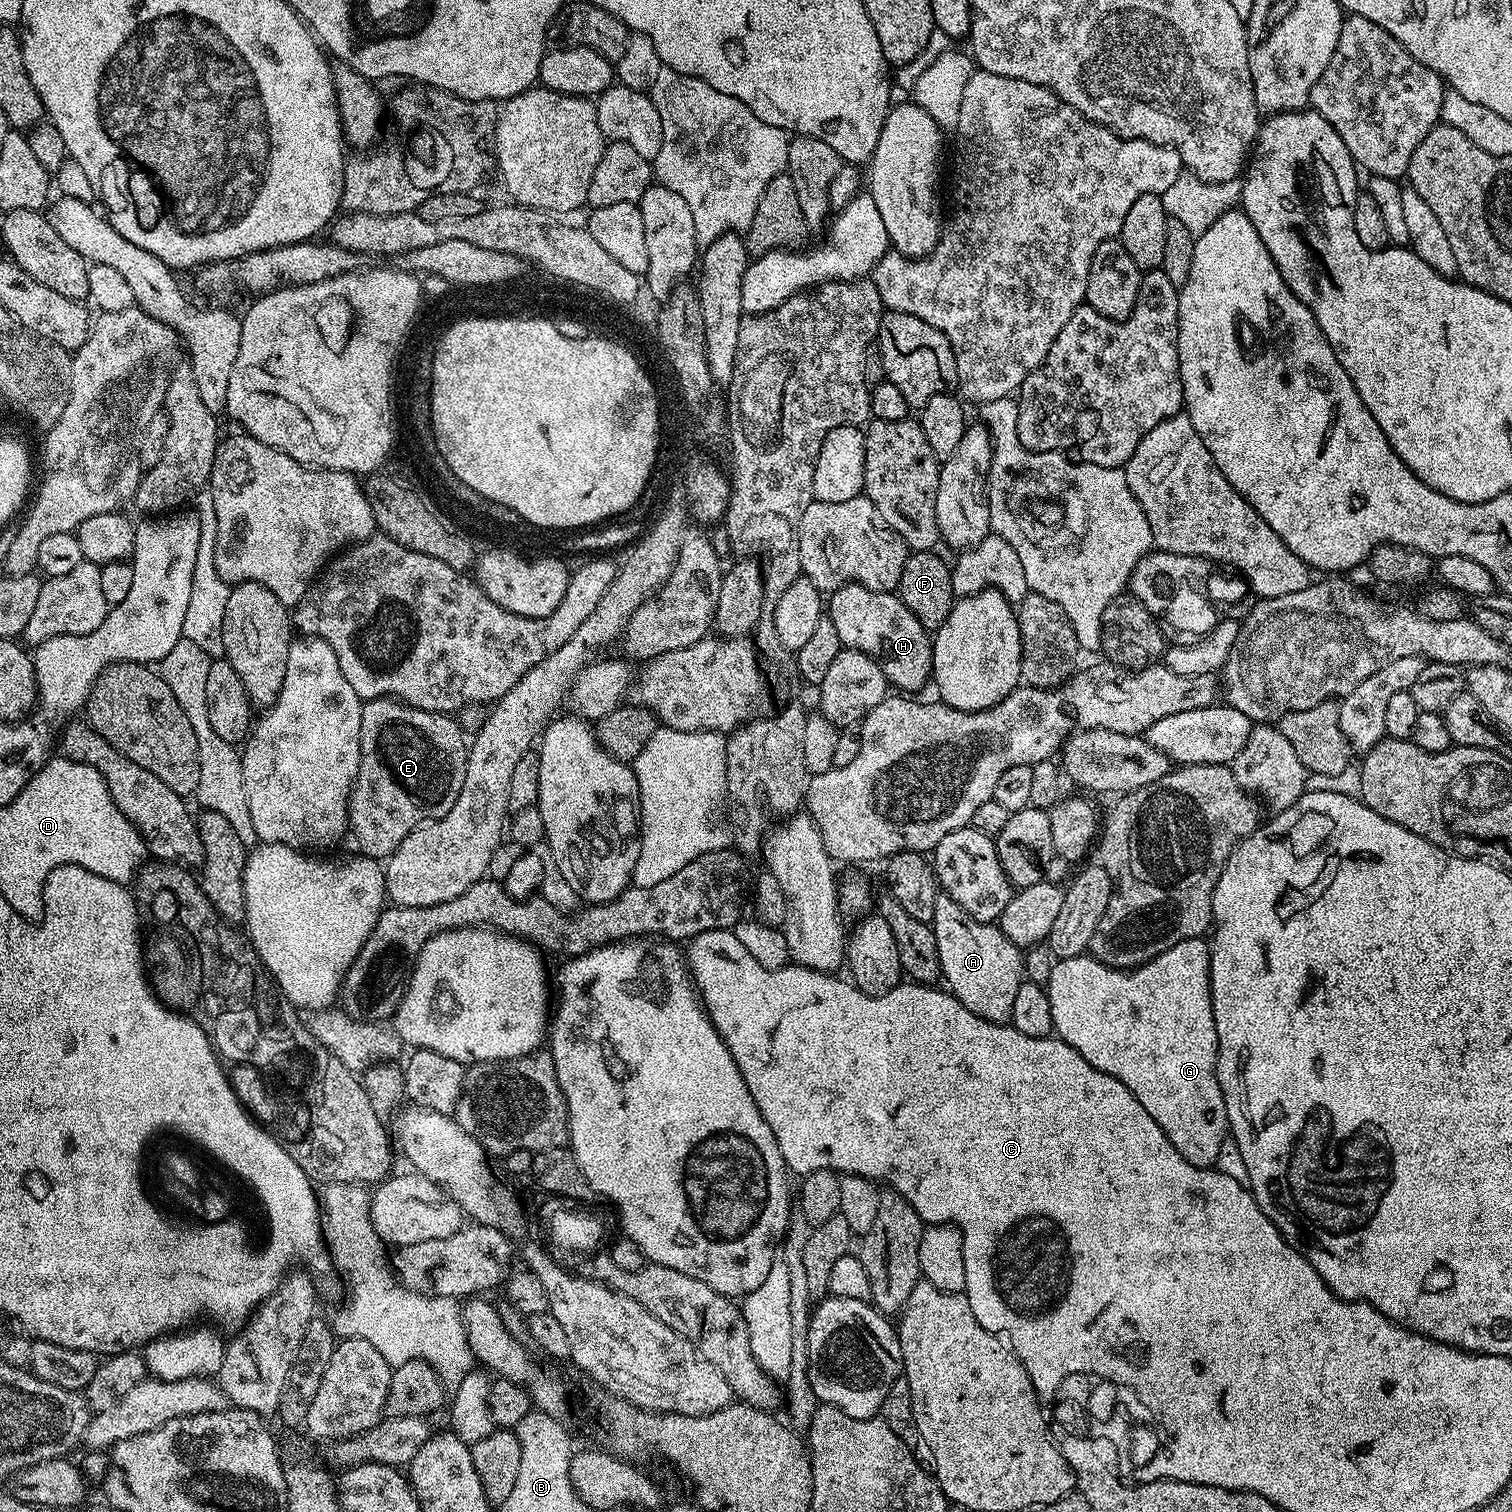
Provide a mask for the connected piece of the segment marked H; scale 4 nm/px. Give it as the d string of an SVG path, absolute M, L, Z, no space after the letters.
M843 584L827 597L826 616L832 621L841 645L874 658L893 689L916 694L924 683L929 683L932 636L895 591L875 592L861 584Z

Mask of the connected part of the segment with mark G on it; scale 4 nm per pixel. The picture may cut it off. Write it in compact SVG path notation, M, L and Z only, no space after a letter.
M1197 938L1178 942L1178 946L1170 946L1170 950L1158 954L1150 962L1127 970L1106 966L1100 960L1095 960L1091 954L1057 960L1048 979L1046 991L1050 998L1050 1018L1055 1035L1067 1042L1074 1050L1078 1050L1078 1054L1082 1054L1082 1058L1086 1058L1086 1062L1090 1062L1090 1066L1118 1078L1118 1082L1122 1082L1122 1086L1126 1086L1126 1090L1130 1090L1134 1094L1134 1098L1138 1098L1138 1102L1142 1102L1146 1114L1150 1114L1150 1118L1154 1118L1154 1122L1158 1122L1158 1126L1162 1126L1162 1134L1166 1134L1166 1138L1170 1138L1174 1150L1178 1150L1178 1154L1182 1154L1182 1158L1186 1158L1188 1164L1192 1164L1196 1168L1213 1167L1218 1158L1218 1150L1222 1150L1222 1142L1229 1139L1230 1129L1226 1114L1226 1102L1216 1077L1218 1030L1214 1030L1214 1010L1210 994L1209 941Z

